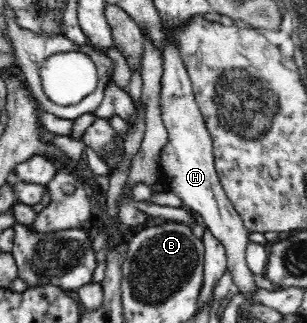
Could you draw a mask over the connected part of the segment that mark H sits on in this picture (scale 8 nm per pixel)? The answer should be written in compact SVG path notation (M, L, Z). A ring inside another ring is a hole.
M170 42L163 51L161 81L161 118L167 128L169 141L161 152L160 170L168 174L168 178L172 180L169 183L172 186L172 192L187 204L191 212L202 216L207 229L220 240L226 250L227 272L233 278L234 290L244 294L244 298L249 301L259 289L255 284L255 275L248 268L246 260L246 248L250 243L248 234L251 231L244 227L242 218L235 211L220 184L213 157L213 140L196 103L190 81L188 72L182 64L182 58L178 54L178 48L174 46L174 42Z

